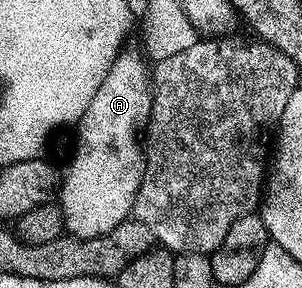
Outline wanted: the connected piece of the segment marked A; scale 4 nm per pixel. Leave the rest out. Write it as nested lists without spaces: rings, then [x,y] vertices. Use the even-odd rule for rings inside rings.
[[[140,56],[116,58],[110,72],[106,72],[106,80],[102,80],[98,92],[94,92],[94,100],[90,100],[86,112],[82,112],[79,122],[75,123],[76,151],[73,152],[68,167],[62,170],[62,181],[58,186],[58,205],[64,213],[65,231],[77,240],[108,234],[118,228],[118,224],[129,221],[144,175],[144,148],[138,135],[148,125],[152,103],[150,70],[144,64],[146,65],[145,59]]]

